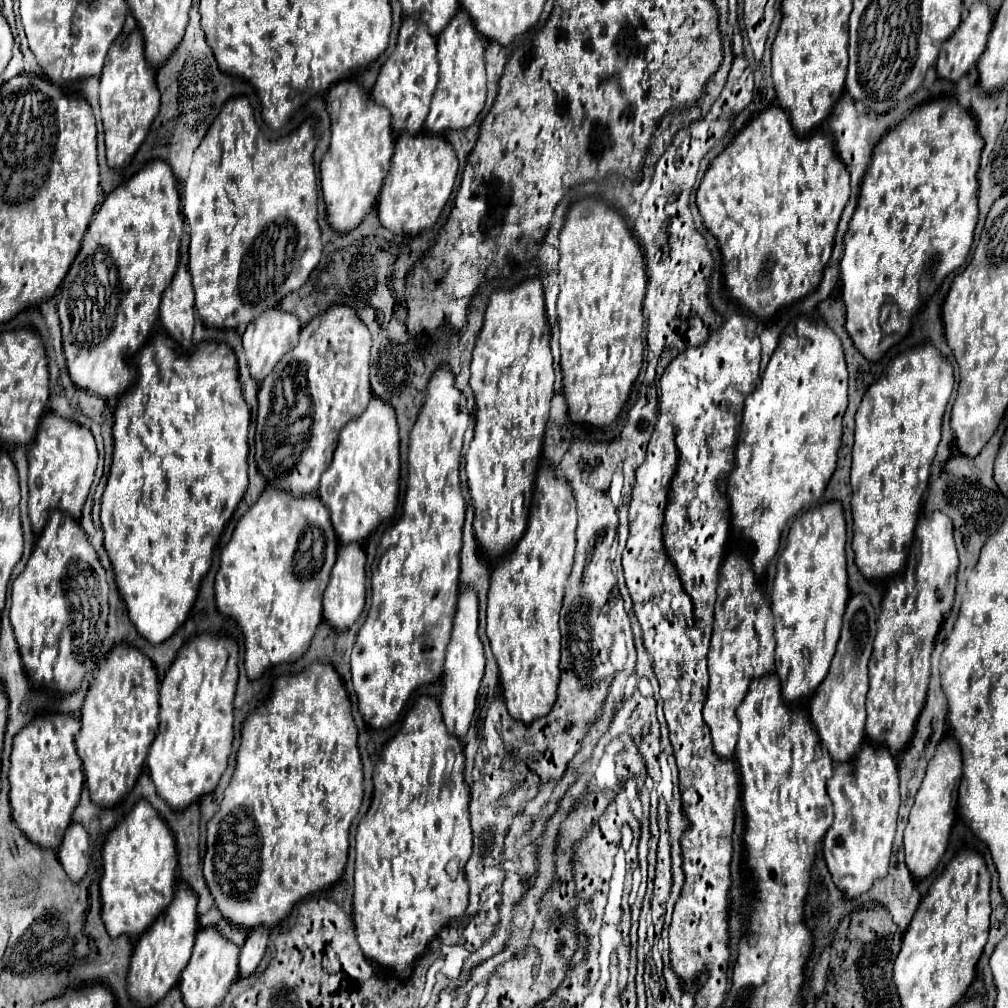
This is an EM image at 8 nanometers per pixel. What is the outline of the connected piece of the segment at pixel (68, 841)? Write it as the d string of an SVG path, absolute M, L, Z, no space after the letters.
M79 823L69 825L65 839L57 851L57 857L73 883L79 883L87 875L91 863L91 847L89 835Z

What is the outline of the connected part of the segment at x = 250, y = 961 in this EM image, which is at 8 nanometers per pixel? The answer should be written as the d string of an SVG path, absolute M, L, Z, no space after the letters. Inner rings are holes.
M257 927L255 931L249 931L247 941L241 949L241 957L239 957L239 975L241 977L251 977L267 949L267 939L269 939L269 931L265 927Z

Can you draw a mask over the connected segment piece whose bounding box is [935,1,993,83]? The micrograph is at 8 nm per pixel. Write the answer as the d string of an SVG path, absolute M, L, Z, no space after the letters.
M985 1L973 3L959 29L949 37L937 59L937 75L949 83L957 83L979 61L987 47L993 19Z

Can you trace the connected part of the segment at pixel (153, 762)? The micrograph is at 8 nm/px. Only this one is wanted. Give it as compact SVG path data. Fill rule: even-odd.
M199 635L183 645L165 673L159 691L159 731L147 757L157 795L175 811L215 791L229 765L233 743L233 699L239 647L229 637Z

